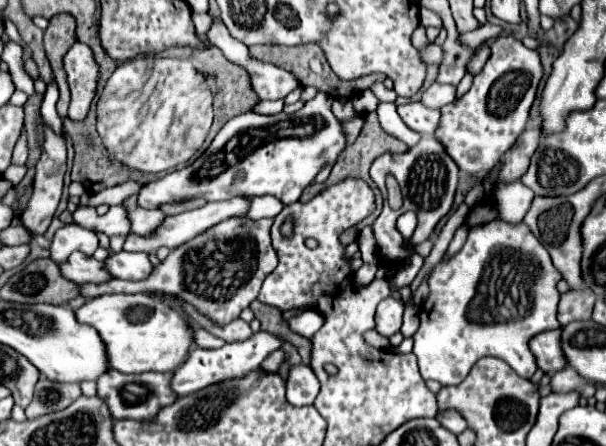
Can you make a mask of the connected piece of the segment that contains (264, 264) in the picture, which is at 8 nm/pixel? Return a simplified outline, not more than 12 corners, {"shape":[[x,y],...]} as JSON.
{"shape":[[272,219],[222,221],[146,281],[82,295],[164,291],[218,323],[258,297],[278,264]]}

